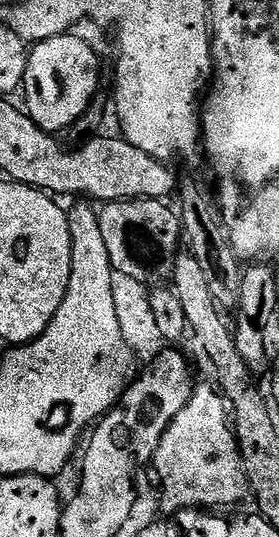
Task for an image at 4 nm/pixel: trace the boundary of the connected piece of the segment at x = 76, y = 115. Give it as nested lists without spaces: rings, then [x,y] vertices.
[[[73,33],[43,40],[30,48],[21,95],[27,98],[27,114],[40,129],[60,133],[66,127],[67,130],[74,128],[77,120],[83,118],[83,114],[101,91],[99,56],[98,50],[79,40]]]

